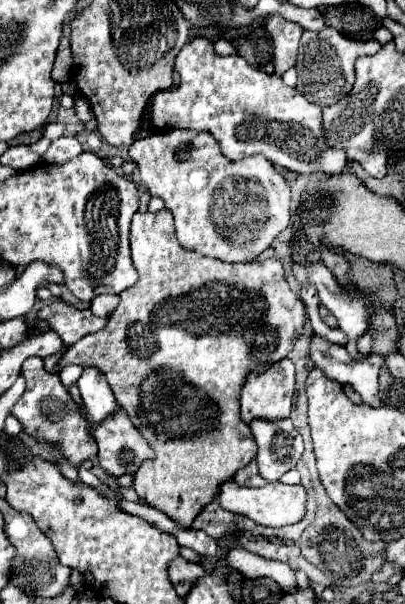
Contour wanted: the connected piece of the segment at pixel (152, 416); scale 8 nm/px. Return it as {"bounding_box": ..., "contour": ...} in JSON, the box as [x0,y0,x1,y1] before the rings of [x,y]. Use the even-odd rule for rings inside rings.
{"bounding_box":[57,210,305,528],"contour":[[[161,210],[161,212],[155,212],[155,214],[151,214],[151,212],[135,212],[133,222],[131,222],[129,242],[131,242],[131,258],[133,258],[133,264],[135,264],[135,268],[139,272],[139,282],[119,294],[119,304],[109,314],[109,318],[107,318],[109,322],[107,322],[107,326],[103,330],[99,330],[95,334],[87,334],[81,340],[77,340],[73,346],[67,348],[63,358],[57,362],[57,370],[65,368],[69,364],[79,364],[83,368],[85,366],[95,366],[95,368],[99,368],[107,376],[107,382],[109,382],[117,402],[125,408],[129,418],[135,422],[135,426],[141,430],[141,434],[147,438],[147,442],[155,450],[155,458],[145,460],[143,466],[135,474],[135,480],[133,480],[135,492],[143,500],[147,500],[149,504],[153,504],[155,508],[165,512],[171,520],[181,522],[185,528],[189,528],[193,518],[197,516],[197,512],[215,498],[217,486],[221,482],[233,478],[233,474],[241,466],[247,466],[255,458],[257,444],[253,440],[251,428],[249,428],[249,424],[245,424],[239,418],[239,392],[241,392],[241,386],[245,382],[245,374],[249,370],[263,372],[271,364],[279,362],[281,358],[285,358],[293,350],[293,342],[299,338],[299,334],[301,334],[301,330],[305,326],[305,304],[297,298],[297,294],[287,284],[285,274],[283,274],[283,266],[275,258],[255,260],[255,262],[245,262],[245,264],[229,264],[229,262],[223,262],[223,260],[217,260],[217,258],[209,258],[209,256],[197,254],[193,250],[185,250],[177,242],[177,238],[175,238],[173,216],[167,210]],[[211,408],[215,408],[215,416],[213,418],[209,418],[209,414],[207,414],[207,410],[211,410]]]}

